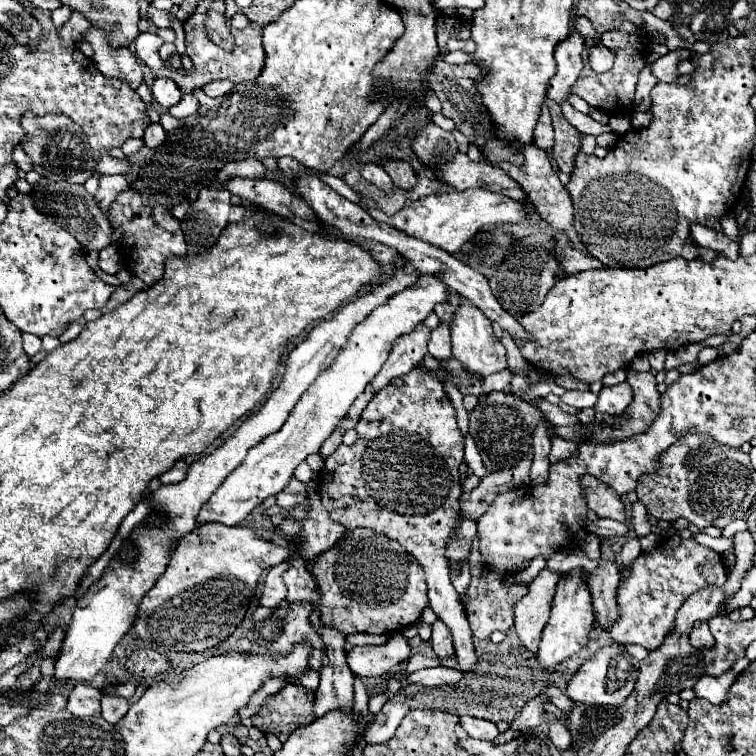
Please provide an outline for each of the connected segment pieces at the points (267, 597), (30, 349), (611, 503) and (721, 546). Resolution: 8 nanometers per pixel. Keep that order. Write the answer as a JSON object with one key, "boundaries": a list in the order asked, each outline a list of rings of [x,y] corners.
{"boundaries":[[[[282,562],[282,564],[270,568],[270,572],[266,576],[266,586],[264,586],[264,592],[262,592],[262,598],[260,598],[260,606],[276,608],[276,606],[280,606],[280,602],[284,602],[286,586],[284,586],[280,576],[286,568],[288,568],[288,562]]],[[[24,334],[22,338],[24,338],[24,352],[26,352],[28,356],[34,356],[34,354],[42,348],[42,342],[40,342],[40,338],[38,338],[38,336]]],[[[584,476],[582,486],[584,486],[588,508],[592,508],[592,512],[596,512],[598,518],[614,518],[618,522],[626,522],[624,504],[610,486],[596,480],[594,476]]],[[[700,532],[700,534],[696,534],[696,540],[698,542],[702,542],[702,544],[706,544],[706,546],[712,546],[712,550],[716,550],[716,552],[724,552],[724,550],[732,550],[732,540],[730,538],[724,538],[724,536],[720,536],[720,538],[710,538],[710,536],[706,536],[704,532]]]]}

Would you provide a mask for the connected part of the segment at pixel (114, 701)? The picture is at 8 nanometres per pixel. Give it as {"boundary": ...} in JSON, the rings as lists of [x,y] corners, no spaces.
{"boundary":[[[104,696],[102,698],[102,718],[106,718],[110,724],[116,724],[130,708],[130,700],[120,696]]]}

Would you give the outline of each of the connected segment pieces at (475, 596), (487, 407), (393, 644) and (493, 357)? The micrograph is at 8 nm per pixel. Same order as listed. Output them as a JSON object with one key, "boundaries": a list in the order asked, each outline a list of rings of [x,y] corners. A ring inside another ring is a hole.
{"boundaries":[[[[486,570],[486,574],[484,574],[482,580],[472,578],[468,594],[462,596],[462,604],[464,604],[466,616],[468,616],[472,634],[476,638],[490,638],[490,634],[496,632],[496,630],[506,632],[508,628],[512,628],[512,622],[514,622],[514,604],[528,592],[526,586],[502,586],[500,584],[502,576],[504,574],[500,574],[496,570]]],[[[494,392],[490,396],[480,398],[478,406],[470,412],[470,434],[476,438],[478,450],[484,460],[484,468],[488,472],[510,468],[518,462],[518,458],[528,454],[532,446],[532,432],[540,416],[542,416],[540,410],[506,392]]],[[[396,632],[382,646],[354,646],[348,652],[348,666],[356,676],[382,676],[410,658],[406,638]]],[[[462,300],[460,308],[456,310],[450,330],[452,330],[452,354],[458,362],[462,362],[468,374],[480,374],[480,378],[486,378],[488,374],[494,374],[506,368],[506,348],[494,336],[490,320],[482,314],[482,310],[472,306],[472,302]]]]}

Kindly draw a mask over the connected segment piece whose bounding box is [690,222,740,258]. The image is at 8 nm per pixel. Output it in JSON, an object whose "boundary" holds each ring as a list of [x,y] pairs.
{"boundary":[[[696,222],[696,224],[690,226],[690,236],[692,236],[692,242],[696,246],[700,246],[700,248],[712,248],[716,252],[724,252],[728,258],[736,258],[738,256],[740,238],[738,240],[732,240],[722,230],[700,226]]]}

